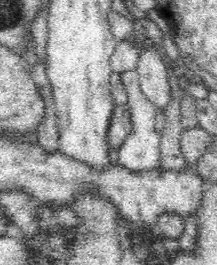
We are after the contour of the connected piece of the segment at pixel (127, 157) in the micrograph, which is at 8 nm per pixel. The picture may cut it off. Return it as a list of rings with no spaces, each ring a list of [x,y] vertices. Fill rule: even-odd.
[[[136,69],[120,73],[120,80],[127,92],[127,106],[131,110],[132,128],[119,147],[117,163],[135,171],[159,168],[161,165],[161,133],[155,131],[155,118],[160,111],[141,91],[141,78]]]

